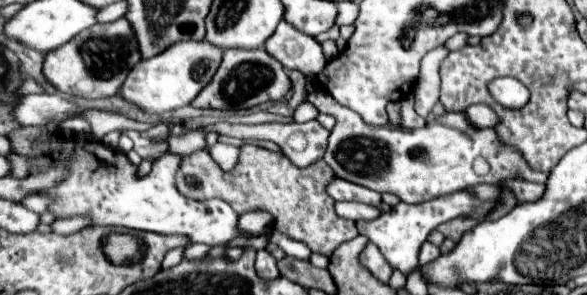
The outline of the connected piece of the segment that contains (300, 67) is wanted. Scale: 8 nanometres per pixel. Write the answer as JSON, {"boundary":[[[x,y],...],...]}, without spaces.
{"boundary":[[[284,20],[278,24],[276,32],[266,40],[264,48],[284,68],[298,70],[304,76],[316,76],[326,64],[322,46],[312,36],[294,30],[294,26],[286,24]]]}

